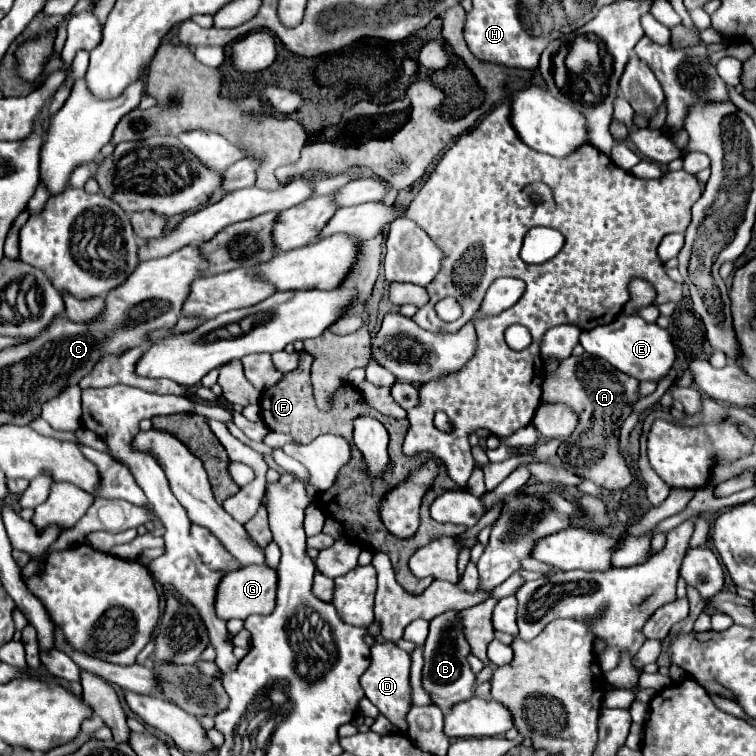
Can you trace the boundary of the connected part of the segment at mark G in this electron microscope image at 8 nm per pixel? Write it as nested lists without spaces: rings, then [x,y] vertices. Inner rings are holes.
[[[242,566],[236,572],[228,572],[218,586],[216,614],[224,620],[246,620],[252,614],[268,614],[276,604],[276,570],[268,566]]]

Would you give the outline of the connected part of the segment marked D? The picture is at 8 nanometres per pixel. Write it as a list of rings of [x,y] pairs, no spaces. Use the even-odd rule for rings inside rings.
[[[374,642],[372,646],[372,662],[368,666],[368,670],[364,672],[364,676],[360,678],[360,684],[366,692],[366,698],[398,728],[398,730],[406,730],[406,712],[410,710],[410,682],[408,682],[408,674],[410,674],[410,664],[412,658],[408,652],[400,650],[396,644],[392,642]]]

